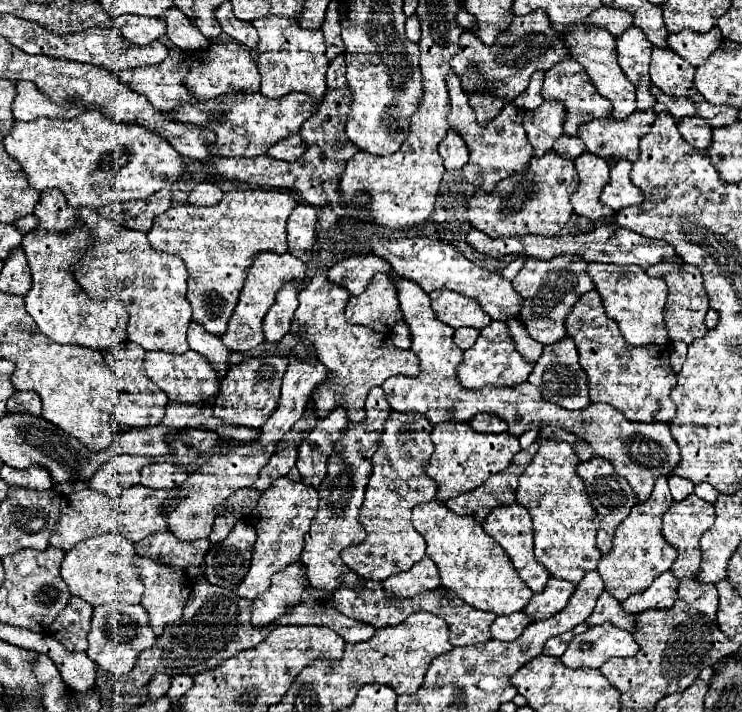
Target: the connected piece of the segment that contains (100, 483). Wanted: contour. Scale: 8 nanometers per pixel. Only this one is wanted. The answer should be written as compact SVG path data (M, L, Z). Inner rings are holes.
M116 456L102 464L100 470L88 480L88 488L102 490L108 498L120 498L124 488L140 484L140 470L144 464L154 464L150 458L136 456Z

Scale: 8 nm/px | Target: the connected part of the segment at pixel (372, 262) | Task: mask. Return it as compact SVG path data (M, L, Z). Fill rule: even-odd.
M374 254L368 256L350 256L338 262L328 270L328 280L344 286L352 296L362 294L366 282L374 276L374 272L388 272L390 264Z

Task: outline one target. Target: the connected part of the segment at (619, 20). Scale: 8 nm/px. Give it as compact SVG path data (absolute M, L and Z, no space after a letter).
M600 6L598 10L594 10L586 20L584 26L588 26L588 30L592 26L604 26L614 38L618 38L628 26L632 26L632 14L628 14L626 10L620 8L610 8L610 6Z

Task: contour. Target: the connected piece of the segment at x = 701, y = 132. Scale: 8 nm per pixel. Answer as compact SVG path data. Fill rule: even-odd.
M698 116L684 118L678 124L678 130L684 136L684 140L694 148L706 148L712 144L712 126L708 126L704 118L698 118Z

